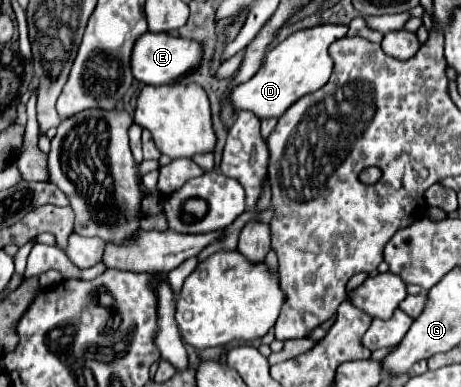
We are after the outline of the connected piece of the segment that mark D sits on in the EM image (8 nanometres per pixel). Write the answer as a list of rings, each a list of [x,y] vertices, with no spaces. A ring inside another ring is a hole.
[[[321,24],[315,28],[293,32],[289,38],[279,42],[263,60],[257,74],[237,84],[231,90],[231,106],[235,110],[251,110],[255,116],[263,118],[281,118],[295,100],[305,94],[319,90],[331,76],[331,56],[329,46],[347,34],[343,24]]]

